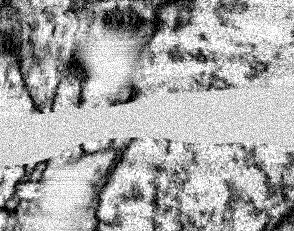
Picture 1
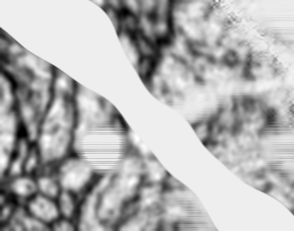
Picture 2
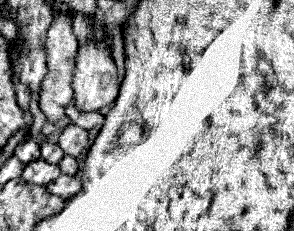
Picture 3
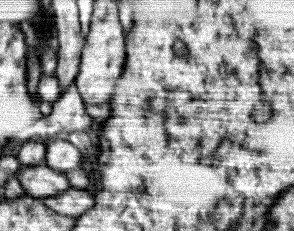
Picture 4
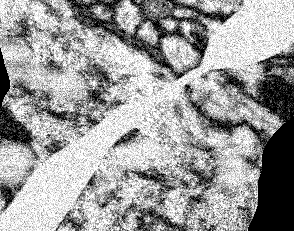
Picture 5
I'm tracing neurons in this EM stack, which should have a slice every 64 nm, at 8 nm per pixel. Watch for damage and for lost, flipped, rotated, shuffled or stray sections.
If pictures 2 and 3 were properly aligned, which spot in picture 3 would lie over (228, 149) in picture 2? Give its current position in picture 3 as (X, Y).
(215, 151)

